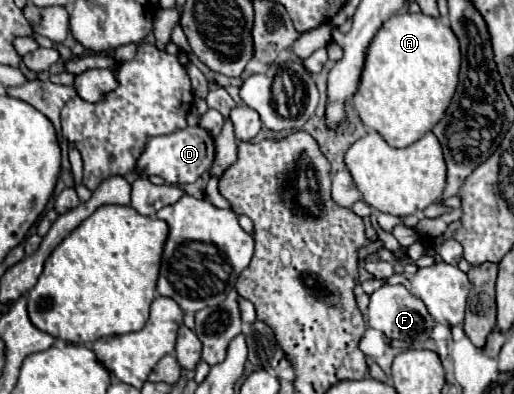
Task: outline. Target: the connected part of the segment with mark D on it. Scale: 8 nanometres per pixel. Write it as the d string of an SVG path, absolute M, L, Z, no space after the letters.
M195 125L195 127L179 129L169 135L159 135L159 137L149 139L141 157L137 159L135 171L145 173L147 177L159 175L167 183L179 185L179 183L193 183L195 179L199 179L207 169L211 169L213 161L215 161L213 137L201 125Z

